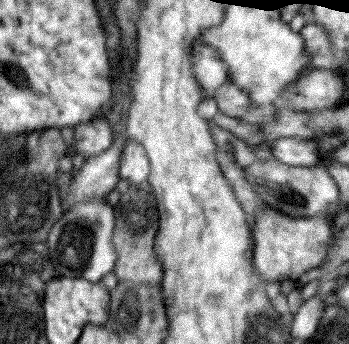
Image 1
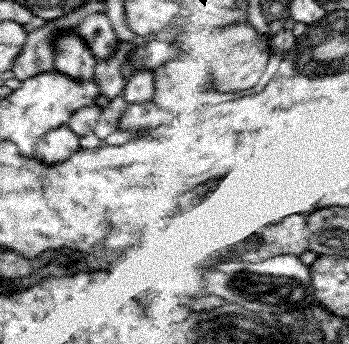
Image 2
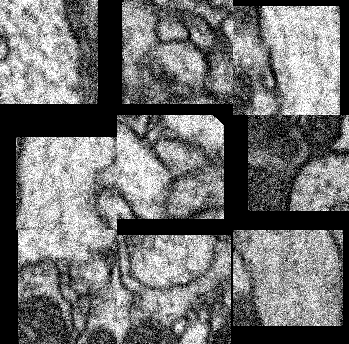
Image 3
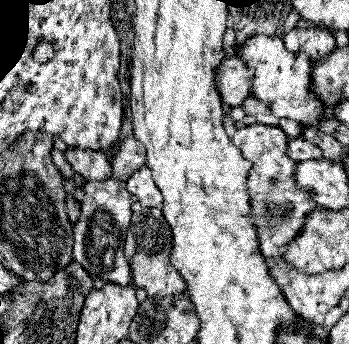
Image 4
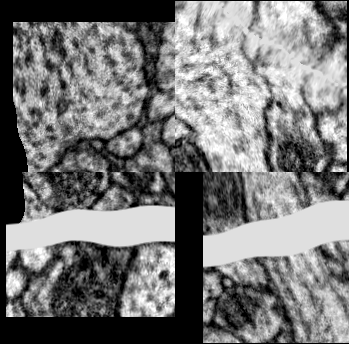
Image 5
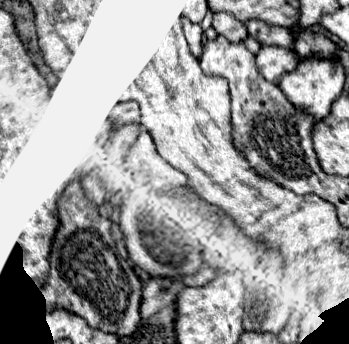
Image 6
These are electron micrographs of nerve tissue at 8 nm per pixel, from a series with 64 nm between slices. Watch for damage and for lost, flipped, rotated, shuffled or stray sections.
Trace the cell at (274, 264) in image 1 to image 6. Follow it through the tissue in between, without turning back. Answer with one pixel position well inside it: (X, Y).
(341, 144)

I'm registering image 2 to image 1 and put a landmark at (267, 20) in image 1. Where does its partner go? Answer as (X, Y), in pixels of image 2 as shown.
(9, 105)

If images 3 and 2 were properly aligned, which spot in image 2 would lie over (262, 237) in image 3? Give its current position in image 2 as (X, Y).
(123, 205)

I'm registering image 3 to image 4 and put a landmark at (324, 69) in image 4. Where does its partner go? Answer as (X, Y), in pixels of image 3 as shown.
(189, 179)

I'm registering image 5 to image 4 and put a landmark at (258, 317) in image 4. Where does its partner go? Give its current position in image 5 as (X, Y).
(337, 307)

